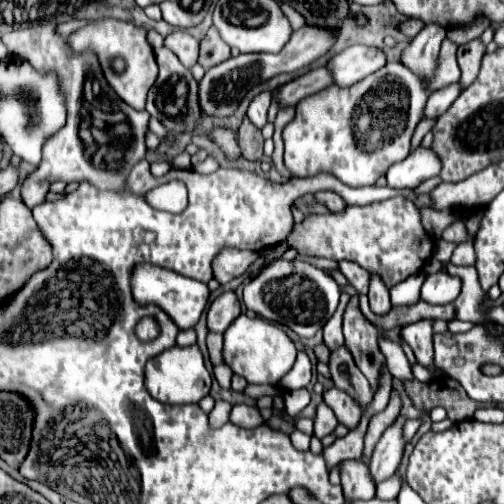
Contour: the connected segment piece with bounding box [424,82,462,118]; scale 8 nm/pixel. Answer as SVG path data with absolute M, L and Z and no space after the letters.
M452 82L440 90L430 92L430 98L428 98L428 104L424 110L424 118L436 118L436 116L444 114L452 106L452 102L460 96L460 92L462 92L460 82Z

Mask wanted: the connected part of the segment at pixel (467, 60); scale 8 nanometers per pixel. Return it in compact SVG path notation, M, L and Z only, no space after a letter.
M480 38L470 40L468 44L458 48L458 64L462 70L462 76L460 76L462 86L468 86L476 80L476 76L480 72L480 60L484 54L486 54L486 46L482 44Z

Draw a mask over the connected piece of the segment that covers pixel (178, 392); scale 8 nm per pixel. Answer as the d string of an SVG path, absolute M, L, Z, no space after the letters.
M188 346L188 348L168 348L160 356L148 360L144 370L144 386L150 392L150 396L164 404L194 404L200 398L204 398L210 392L212 378L204 366L204 358L200 348Z

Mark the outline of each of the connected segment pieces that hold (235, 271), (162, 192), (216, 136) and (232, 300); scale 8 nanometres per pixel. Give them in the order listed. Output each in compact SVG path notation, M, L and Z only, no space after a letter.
M226 248L212 262L214 264L214 268L212 268L214 278L220 284L226 284L232 278L238 278L240 274L244 274L258 256L260 256L258 252L244 252L244 250L238 250L238 248Z
M168 182L162 188L154 188L148 196L144 196L144 200L148 200L148 204L156 210L166 210L172 214L180 214L188 206L186 188L182 182Z
M214 128L206 136L220 146L220 150L224 152L226 158L230 158L230 160L240 158L240 146L236 142L236 132L234 130L230 130L230 128Z
M222 292L208 308L208 330L224 332L240 316L240 312L240 300L236 292Z

